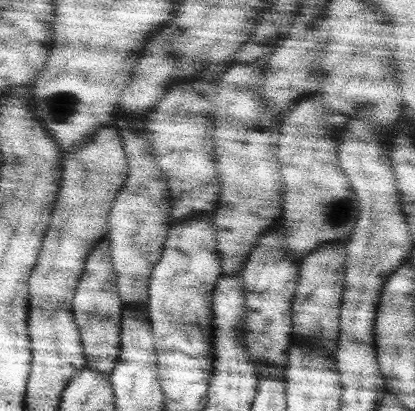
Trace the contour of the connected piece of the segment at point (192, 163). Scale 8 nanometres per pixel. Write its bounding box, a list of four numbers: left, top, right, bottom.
[148,77,220,222]

